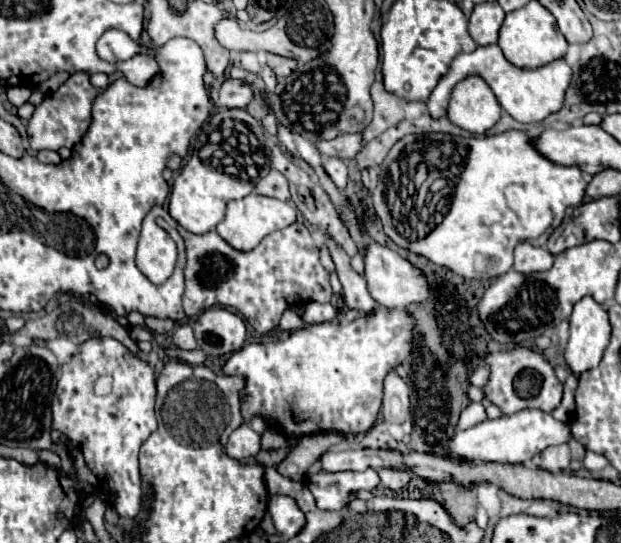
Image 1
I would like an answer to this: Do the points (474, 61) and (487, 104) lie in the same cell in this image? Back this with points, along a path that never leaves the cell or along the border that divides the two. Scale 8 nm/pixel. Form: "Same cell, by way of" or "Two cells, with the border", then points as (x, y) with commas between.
Two cells, with the border (447, 115), (448, 103), (453, 88), (461, 80), (472, 75), (479, 75), (485, 79), (489, 88), (495, 93), (502, 111)

